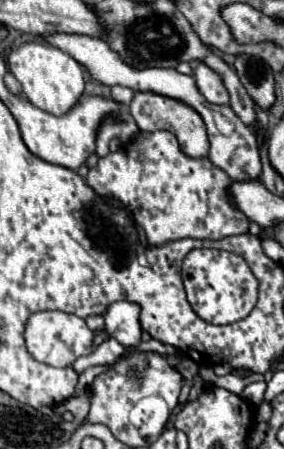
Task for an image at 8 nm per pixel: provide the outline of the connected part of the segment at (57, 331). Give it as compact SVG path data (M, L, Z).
M63 311L33 313L25 325L23 335L25 335L27 351L33 355L33 359L53 367L69 367L81 355L87 355L93 351L93 343L91 343L93 331L87 327L87 323L81 317L63 313Z

